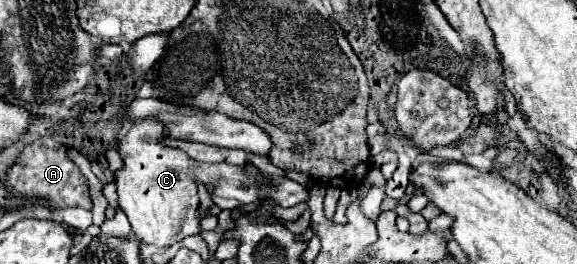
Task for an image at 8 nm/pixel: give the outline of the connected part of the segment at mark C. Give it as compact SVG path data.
M157 117L145 119L129 119L127 125L121 125L117 149L123 159L123 167L115 171L119 207L125 211L135 237L149 245L173 245L187 235L197 235L202 228L198 209L200 206L197 187L199 183L213 187L213 195L229 197L241 201L245 205L255 203L259 197L267 195L275 199L281 207L295 207L297 203L305 203L309 197L309 189L291 181L277 179L265 175L275 183L275 189L259 189L255 177L245 175L243 167L229 163L201 163L191 159L185 151L171 147L165 143L169 139L167 127L157 121Z

